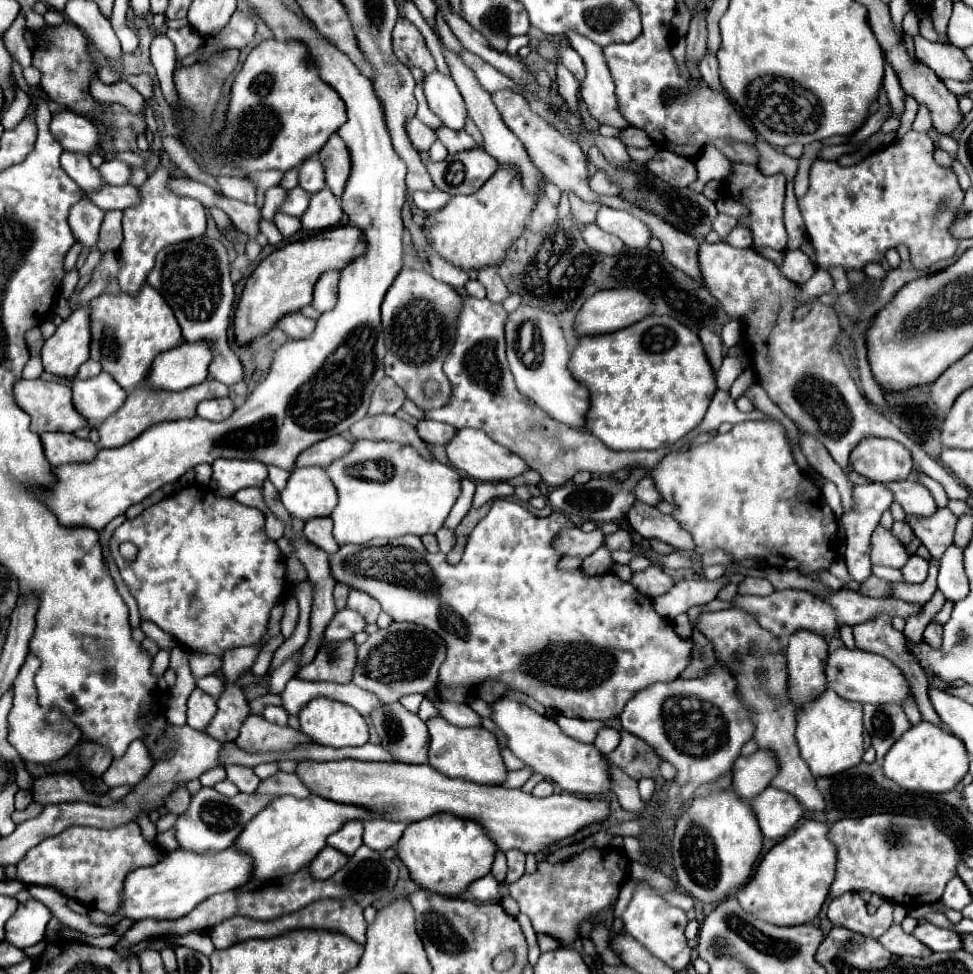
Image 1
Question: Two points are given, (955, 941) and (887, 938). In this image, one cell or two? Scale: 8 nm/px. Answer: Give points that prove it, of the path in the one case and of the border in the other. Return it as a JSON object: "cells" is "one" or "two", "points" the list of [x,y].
{"cells":"two","points":[[912,934],[919,942],[928,946],[932,953]]}

